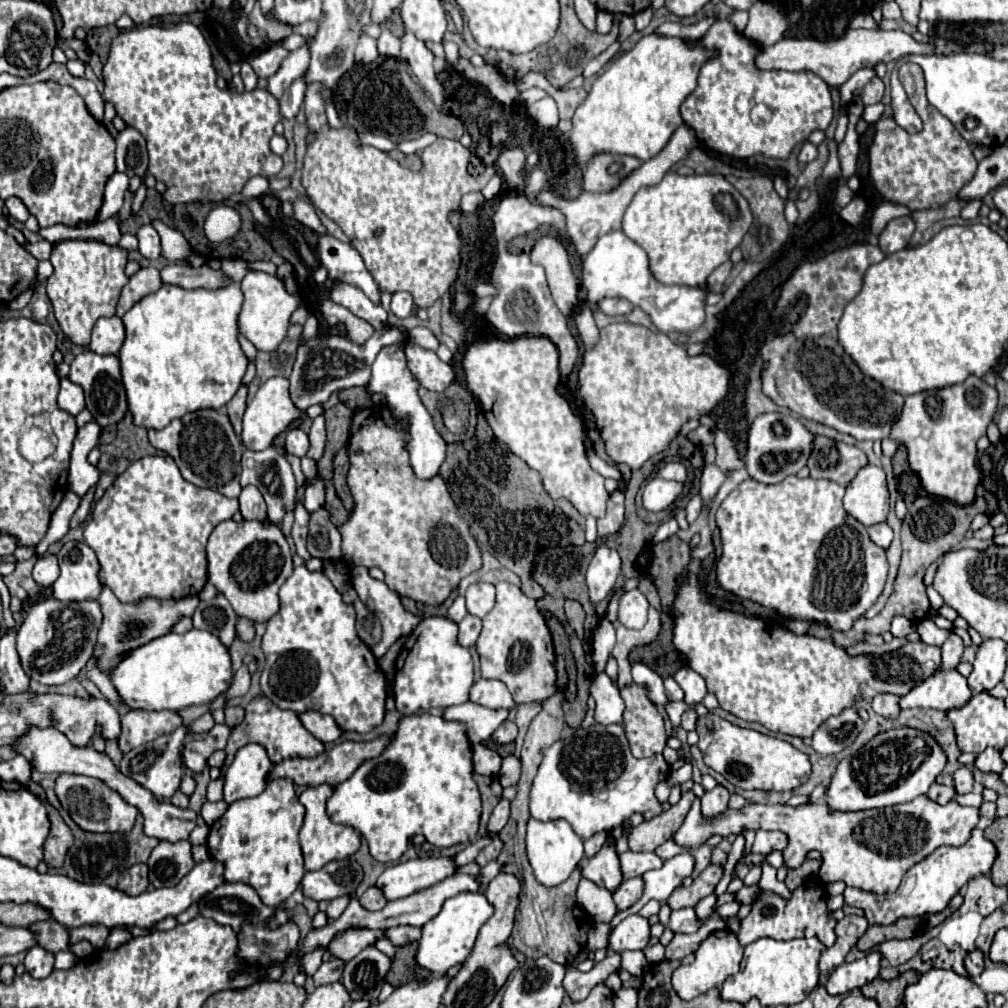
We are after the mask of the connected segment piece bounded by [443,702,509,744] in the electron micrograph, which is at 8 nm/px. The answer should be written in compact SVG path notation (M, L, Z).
M465 702L459 706L449 706L443 714L445 720L459 720L467 724L467 736L473 744L491 738L491 734L499 728L503 720L507 720L509 710L499 708L491 710L475 702Z

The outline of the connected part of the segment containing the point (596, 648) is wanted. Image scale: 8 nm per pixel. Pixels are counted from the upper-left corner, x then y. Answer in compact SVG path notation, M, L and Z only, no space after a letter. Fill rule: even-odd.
M601 620L601 624L595 628L593 634L593 664L595 674L601 674L605 670L605 662L615 646L615 628L609 620Z

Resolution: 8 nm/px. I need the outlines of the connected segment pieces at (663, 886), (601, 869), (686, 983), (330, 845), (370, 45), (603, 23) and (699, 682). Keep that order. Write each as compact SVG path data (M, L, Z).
M681 852L681 854L673 856L671 860L665 860L663 868L645 872L643 874L643 880L645 880L643 898L633 908L627 908L625 912L619 912L617 916L612 918L610 921L609 935L625 916L629 916L633 912L639 912L639 908L643 904L647 904L647 900L659 900L659 902L667 900L671 896L671 892L681 886L683 878L691 876L693 868L695 868L695 858L689 852Z
M603 844L603 848L591 860L583 860L581 874L597 886L607 888L611 894L617 892L617 884L621 884L623 876L619 868L619 858L615 854L615 846Z
M729 928L711 934L707 940L701 942L699 950L695 952L695 960L689 966L681 966L673 972L673 990L683 1000L693 1000L699 994L705 994L711 988L721 988L721 984L729 976L734 976L740 970L743 948L737 942L735 934L729 932Z
M321 784L315 788L307 788L301 796L299 802L305 806L305 824L299 832L299 842L301 842L301 850L303 850L303 858L305 858L305 868L307 870L321 870L327 862L331 860L343 860L351 854L355 854L359 850L359 836L351 826L345 824L335 824L331 822L331 818L327 816L325 810L325 802L327 798L333 794L333 788L329 784Z
M361 36L359 42L357 42L357 48L355 48L355 62L357 64L369 64L377 58L377 44L375 44L375 38L369 38L369 36Z
M597 10L597 32L599 34L607 34L611 30L611 20L613 20L611 12Z
M683 666L681 670L677 670L673 678L685 692L685 704L691 706L691 704L703 702L707 694L707 686L705 686L705 680L697 672L693 672L689 666Z

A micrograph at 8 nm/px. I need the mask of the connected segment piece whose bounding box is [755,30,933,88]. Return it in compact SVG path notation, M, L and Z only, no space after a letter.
M847 30L847 34L839 40L831 42L819 42L813 38L783 38L775 42L773 46L765 46L757 58L755 66L759 70L811 70L817 76L821 76L829 86L839 88L845 84L857 70L861 68L873 68L877 64L889 64L895 62L897 58L903 58L907 54L931 54L933 46L929 44L919 44L915 42L909 34L899 32L899 30Z

